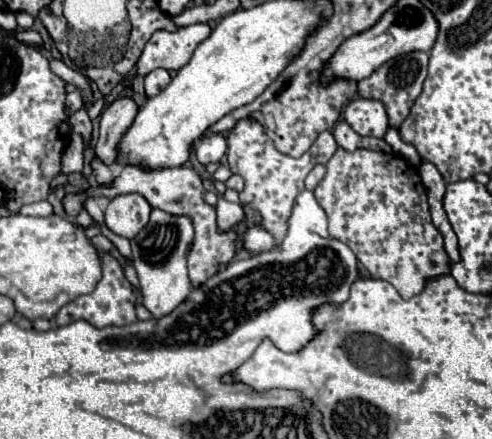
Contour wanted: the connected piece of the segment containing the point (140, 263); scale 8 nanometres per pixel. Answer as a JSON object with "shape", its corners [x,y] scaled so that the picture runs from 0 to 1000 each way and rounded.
{"shape":[[[321,474],[305,483],[305,506],[289,519],[289,528],[280,528],[280,538],[264,547],[272,610],[280,620],[293,674],[293,697],[309,711],[313,724],[346,715],[386,670],[378,583],[386,574],[390,547],[394,547],[394,515],[386,492],[350,492]]]}

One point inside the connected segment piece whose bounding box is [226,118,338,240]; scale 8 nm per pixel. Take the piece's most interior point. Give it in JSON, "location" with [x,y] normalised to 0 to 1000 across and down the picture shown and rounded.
{"location":[553,410]}

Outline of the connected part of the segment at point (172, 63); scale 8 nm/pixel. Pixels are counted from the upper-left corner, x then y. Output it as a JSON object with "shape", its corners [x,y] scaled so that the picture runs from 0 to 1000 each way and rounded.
{"shape":[[[390,55],[354,73],[313,73],[276,146],[276,169],[297,173],[317,155],[362,164],[390,132],[398,105],[427,82],[427,73],[431,64],[423,55]]]}

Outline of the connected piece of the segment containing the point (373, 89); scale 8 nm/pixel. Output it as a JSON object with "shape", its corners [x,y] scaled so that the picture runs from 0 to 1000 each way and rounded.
{"shape":[[[870,118],[817,123],[809,132],[789,137],[785,146],[776,146],[756,173],[732,182],[728,187],[728,214],[732,214],[732,223],[772,228],[785,241],[793,292],[809,292],[817,282],[817,273],[829,264],[833,241],[841,237],[841,228],[858,210],[858,187],[866,178],[866,159],[870,159]]]}

